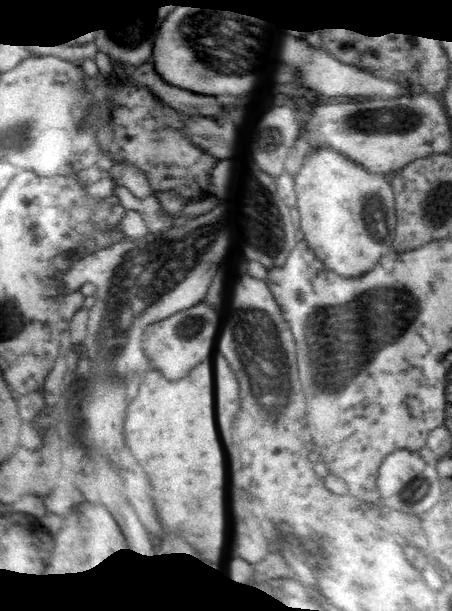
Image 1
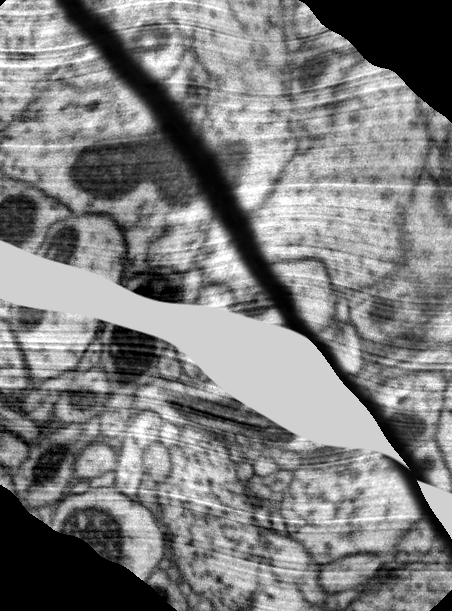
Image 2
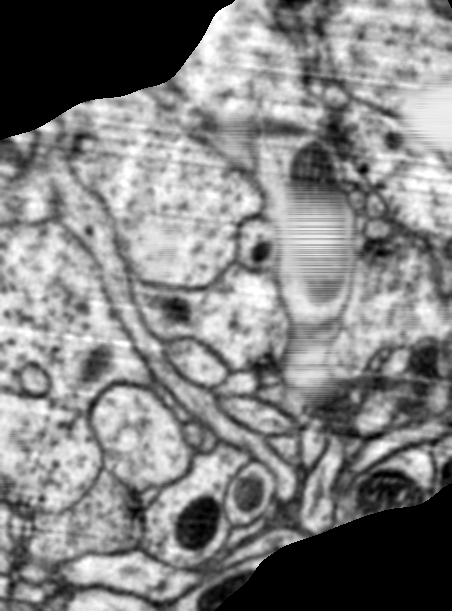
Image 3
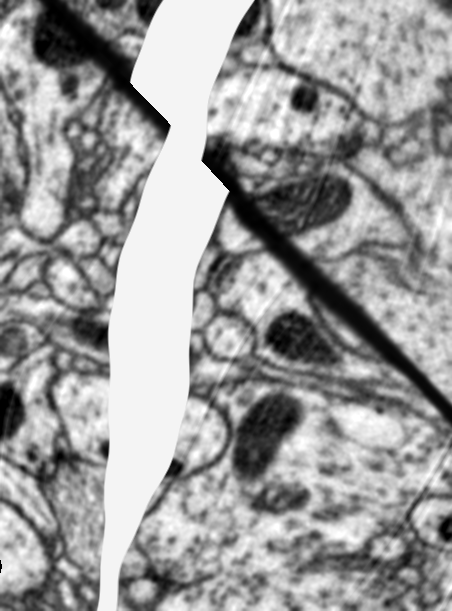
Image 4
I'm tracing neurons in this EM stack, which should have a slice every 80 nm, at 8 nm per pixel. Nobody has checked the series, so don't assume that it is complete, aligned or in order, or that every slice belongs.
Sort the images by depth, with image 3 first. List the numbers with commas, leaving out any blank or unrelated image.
3, 4, 1, 2

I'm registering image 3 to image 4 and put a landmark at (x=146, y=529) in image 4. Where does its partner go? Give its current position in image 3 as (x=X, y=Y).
(x=66, y=501)

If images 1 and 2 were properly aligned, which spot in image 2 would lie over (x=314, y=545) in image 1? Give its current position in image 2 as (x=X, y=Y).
(x=257, y=48)

